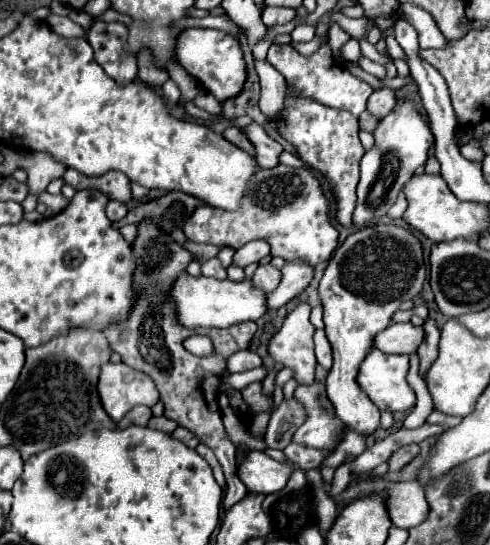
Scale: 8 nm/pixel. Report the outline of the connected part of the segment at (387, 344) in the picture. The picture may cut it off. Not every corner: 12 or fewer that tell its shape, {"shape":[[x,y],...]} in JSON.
{"shape":[[391,324],[373,338],[385,354],[413,354],[423,328]]}

